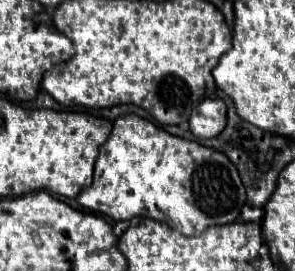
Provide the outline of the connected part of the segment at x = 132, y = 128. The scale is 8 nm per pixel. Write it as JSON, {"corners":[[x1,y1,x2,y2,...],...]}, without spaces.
{"corners":[[129,114,113,122,111,136,99,148,99,156,95,160,93,184,89,188,83,188,77,200,81,206,115,222,131,218,153,218,159,222,165,220,173,230,181,232,183,236,197,236,213,224,229,224,239,218,245,204,245,186,239,178,235,164,227,156,223,156,223,152,207,148,195,140,173,136,155,126,151,120]]}

